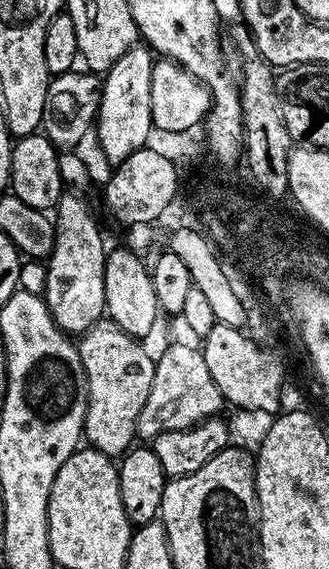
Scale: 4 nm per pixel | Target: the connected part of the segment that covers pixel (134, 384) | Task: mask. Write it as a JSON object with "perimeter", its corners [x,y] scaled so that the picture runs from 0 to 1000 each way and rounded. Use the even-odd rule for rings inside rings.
{"perimeter":[[[325,557],[274,571],[274,578],[261,578],[237,596],[249,649],[261,656],[267,671],[267,710],[252,770],[316,800],[374,801],[416,770],[419,733],[432,726],[432,712],[444,712],[444,698],[456,698],[456,677],[468,670],[474,647],[468,624],[459,624],[426,603],[435,601],[416,591],[383,585],[383,578],[371,578],[343,561]]]}

